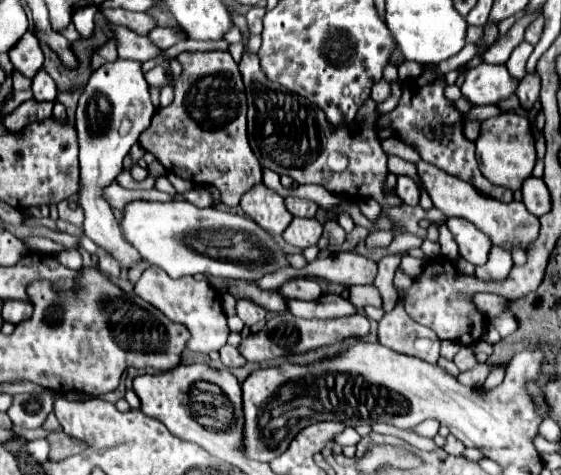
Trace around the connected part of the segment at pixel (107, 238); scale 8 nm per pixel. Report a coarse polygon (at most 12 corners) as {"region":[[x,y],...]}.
{"region":[[139,61],[93,71],[77,105],[85,235],[121,269],[141,255],[103,191],[155,107]]}

